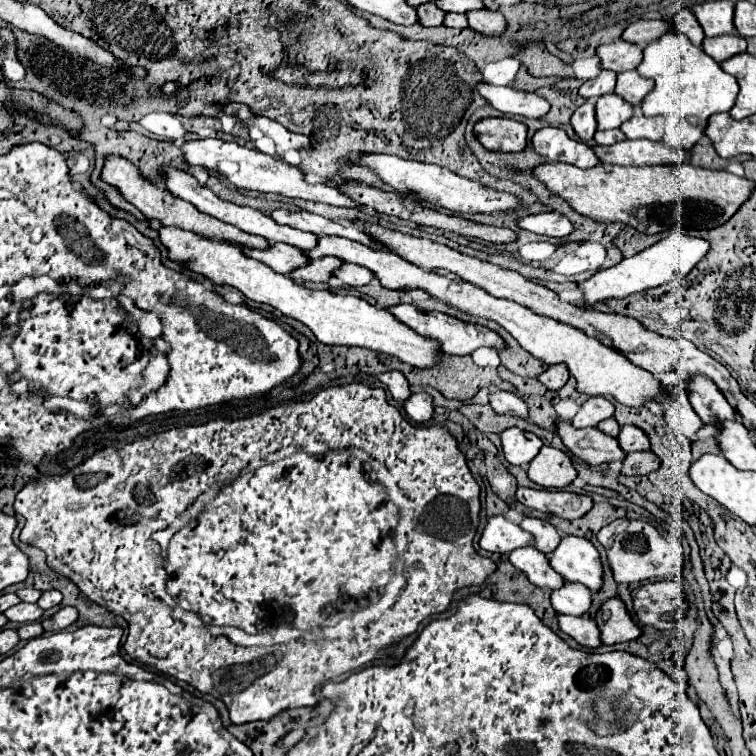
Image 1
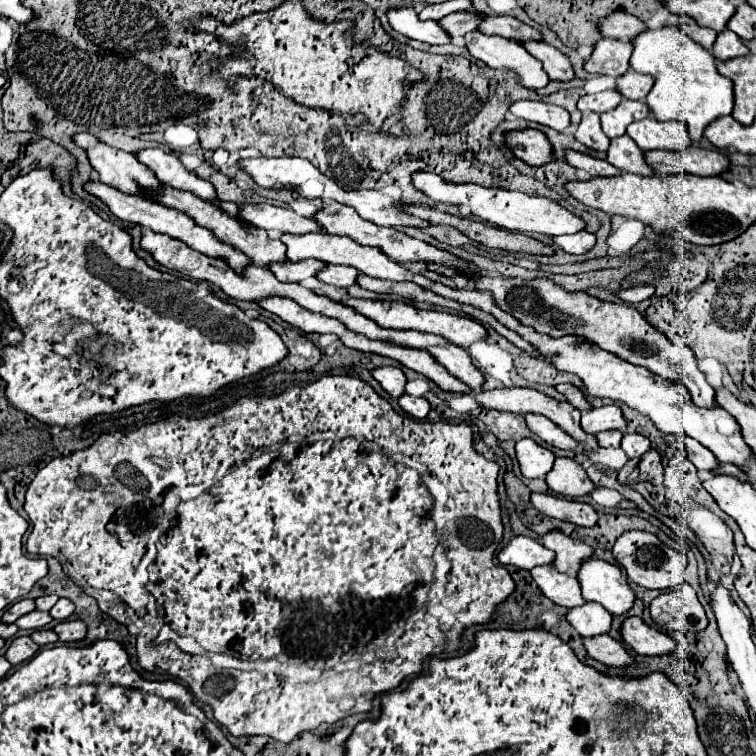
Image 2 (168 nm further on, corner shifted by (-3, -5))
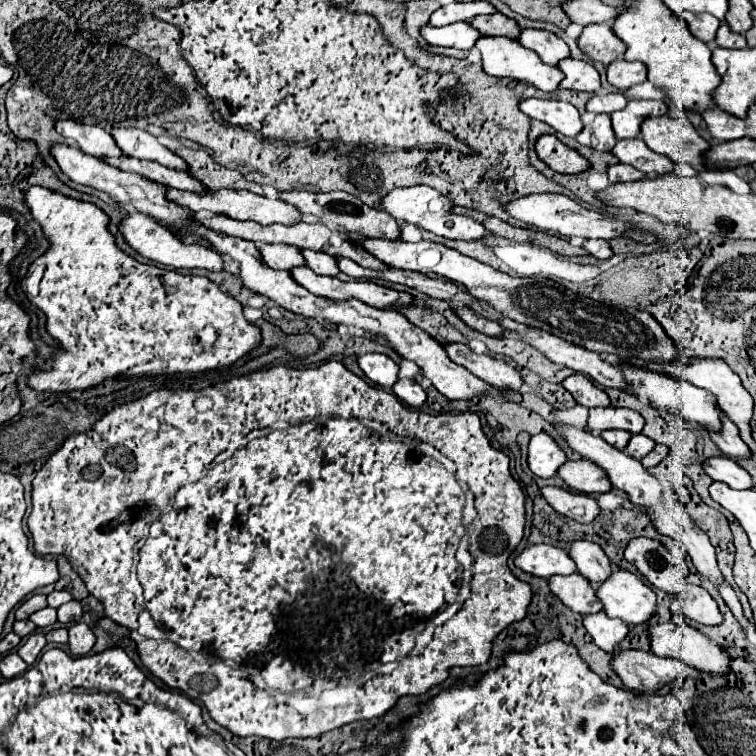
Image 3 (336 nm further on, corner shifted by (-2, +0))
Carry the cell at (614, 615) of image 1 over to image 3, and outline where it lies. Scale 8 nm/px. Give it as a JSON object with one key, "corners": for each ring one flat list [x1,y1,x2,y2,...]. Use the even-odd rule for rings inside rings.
{"corners":[[668,621,668,623,652,625,650,637,652,637,652,653,658,657,678,659,678,661,686,663,688,667,692,667,700,673,708,673,708,675,728,675,730,673,730,653,688,623,676,625,676,623]]}

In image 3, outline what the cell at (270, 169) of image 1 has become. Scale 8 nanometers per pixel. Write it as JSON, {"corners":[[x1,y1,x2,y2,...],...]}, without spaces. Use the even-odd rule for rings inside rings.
{"corners":[[414,185,414,187,406,187,406,189,394,189,392,193,388,193,382,201,380,201,382,209,386,213,390,213,396,221,400,223,414,223,426,231,432,231,440,237,446,237,446,239,460,239,460,241,480,241,482,237,488,235,488,231,482,227,482,223,470,219,470,217,464,217,464,215,456,215,452,213,452,207,454,203,438,193,436,189,428,187,428,185]]}

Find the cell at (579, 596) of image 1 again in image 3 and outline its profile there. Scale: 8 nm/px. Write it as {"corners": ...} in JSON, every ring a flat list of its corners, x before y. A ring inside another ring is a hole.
{"corners":[[602,611,594,613,594,615,586,615,584,627,592,635,594,643,608,653,616,651,618,645,626,639,626,635,630,631,630,627,626,623,622,623,622,619,610,619]]}

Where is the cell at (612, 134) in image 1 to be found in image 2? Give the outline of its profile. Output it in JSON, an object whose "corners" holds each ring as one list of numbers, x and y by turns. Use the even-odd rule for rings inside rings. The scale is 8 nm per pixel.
{"corners":[[617,136,611,140,609,150,607,150,607,162,617,166,617,168,625,168,627,172,633,174,643,174,643,176,651,176,651,168,647,164,643,164,643,150,627,136]]}

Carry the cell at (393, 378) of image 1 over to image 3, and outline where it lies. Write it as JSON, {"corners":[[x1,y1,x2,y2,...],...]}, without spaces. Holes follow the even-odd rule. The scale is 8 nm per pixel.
{"corners":[[366,353,358,357,358,365,364,371,364,375,380,387,390,389,398,379,398,365,388,355]]}

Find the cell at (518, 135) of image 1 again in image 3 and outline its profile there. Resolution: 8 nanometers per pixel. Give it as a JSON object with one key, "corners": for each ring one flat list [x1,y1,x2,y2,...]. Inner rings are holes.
{"corners":[[542,135,536,141,536,153,552,171,562,175,578,175,590,169,588,159,584,159,578,151,566,147,554,135]]}

